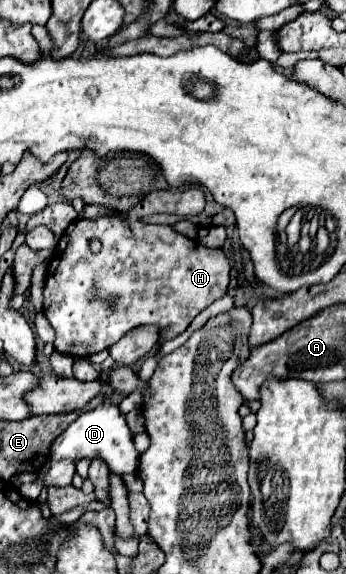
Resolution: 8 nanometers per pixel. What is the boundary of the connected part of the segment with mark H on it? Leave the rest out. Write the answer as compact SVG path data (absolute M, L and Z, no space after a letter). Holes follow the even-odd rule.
M196 188L158 190L148 194L128 214L116 214L112 218L96 220L80 218L66 228L54 250L54 256L48 266L50 270L44 282L44 316L50 320L56 332L54 346L58 352L74 358L88 358L100 350L110 348L128 330L142 324L158 326L158 344L162 344L180 336L198 312L208 308L218 298L226 296L230 282L230 262L226 260L222 250L206 248L200 242L174 232L170 226L148 224L142 220L148 214L174 214L174 208L184 208L184 214L200 214L204 210L204 192ZM90 238L98 238L102 242L100 254L90 252Z

